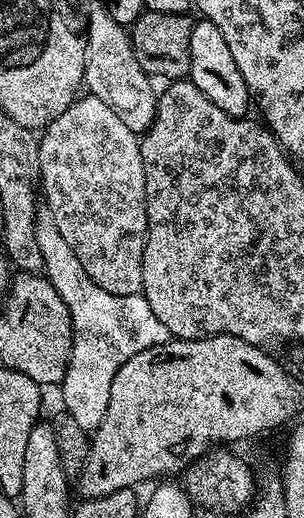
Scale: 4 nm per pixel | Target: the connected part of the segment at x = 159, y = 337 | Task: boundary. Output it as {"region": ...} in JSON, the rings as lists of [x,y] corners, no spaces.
{"region":[[[37,211],[36,230],[38,249],[41,251],[44,263],[43,275],[47,276],[48,281],[54,286],[54,290],[58,290],[62,302],[66,302],[72,319],[72,353],[62,385],[64,408],[72,415],[72,420],[78,427],[95,430],[106,414],[106,406],[110,402],[110,382],[114,382],[114,374],[118,374],[122,362],[134,358],[134,354],[152,348],[156,344],[165,344],[170,337],[166,326],[162,326],[162,322],[158,320],[154,310],[150,310],[143,295],[115,296],[110,294],[110,290],[102,290],[102,286],[93,282],[90,274],[86,274],[82,262],[78,262],[78,254],[74,254],[74,250],[70,250],[66,238],[62,238],[62,234],[58,230],[58,222],[54,222],[52,212]]]}

